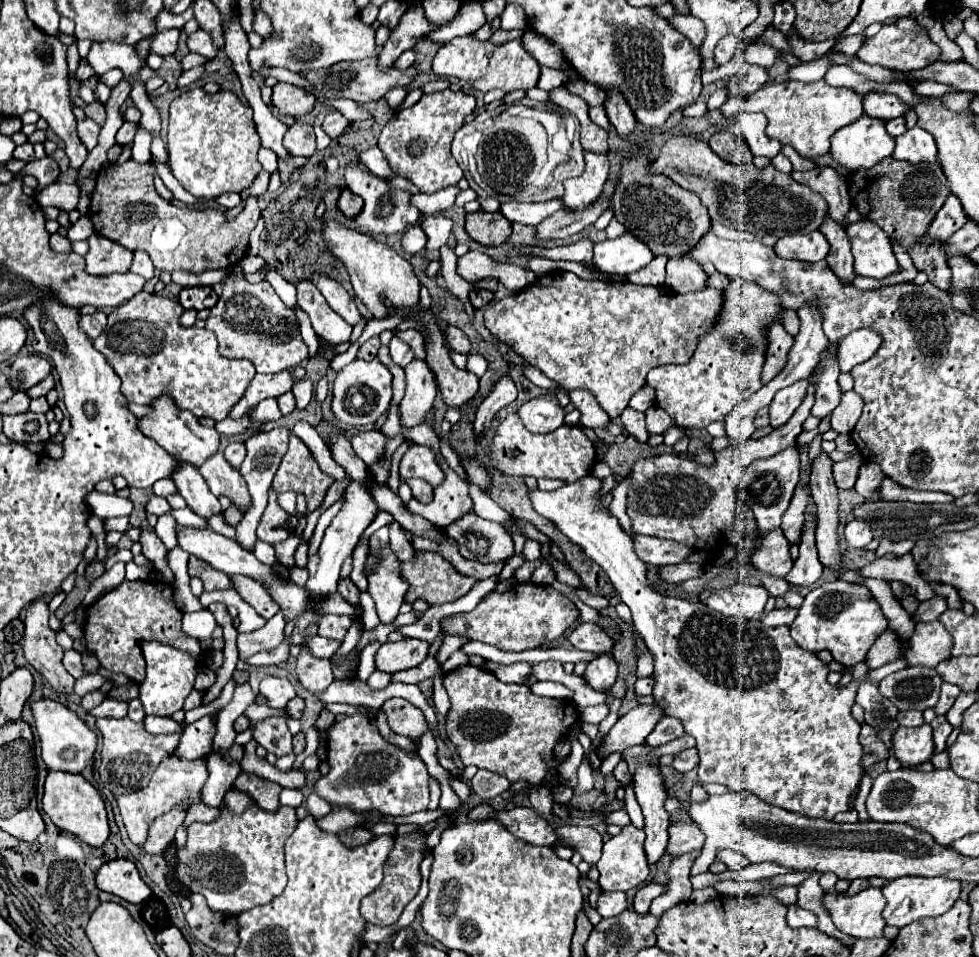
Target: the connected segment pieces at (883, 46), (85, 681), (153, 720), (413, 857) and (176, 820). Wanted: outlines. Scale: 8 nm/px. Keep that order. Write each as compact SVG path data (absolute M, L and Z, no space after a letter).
M884 26L858 50L858 58L892 70L920 70L920 64L928 66L940 58L940 48L924 34Z
M82 676L76 680L76 688L74 692L78 696L86 696L88 692L94 692L94 690L100 690L100 686L104 684L104 680L100 676Z
M146 716L144 718L144 728L152 734L170 734L178 732L180 724L174 722L172 718L162 718L162 716Z
M414 828L408 834L396 834L396 846L390 852L390 858L386 860L386 866L384 866L382 886L378 886L378 890L374 890L374 894L370 894L362 900L362 910L360 912L362 912L366 922L370 922L374 926L394 924L400 918L404 906L418 894L420 882L422 882L420 862L428 854L426 838L428 838L428 832L422 830L422 828Z
M172 810L170 814L158 818L158 822L150 828L150 838L142 848L150 854L164 854L174 842L174 834L178 826L184 822L184 816L184 810Z

